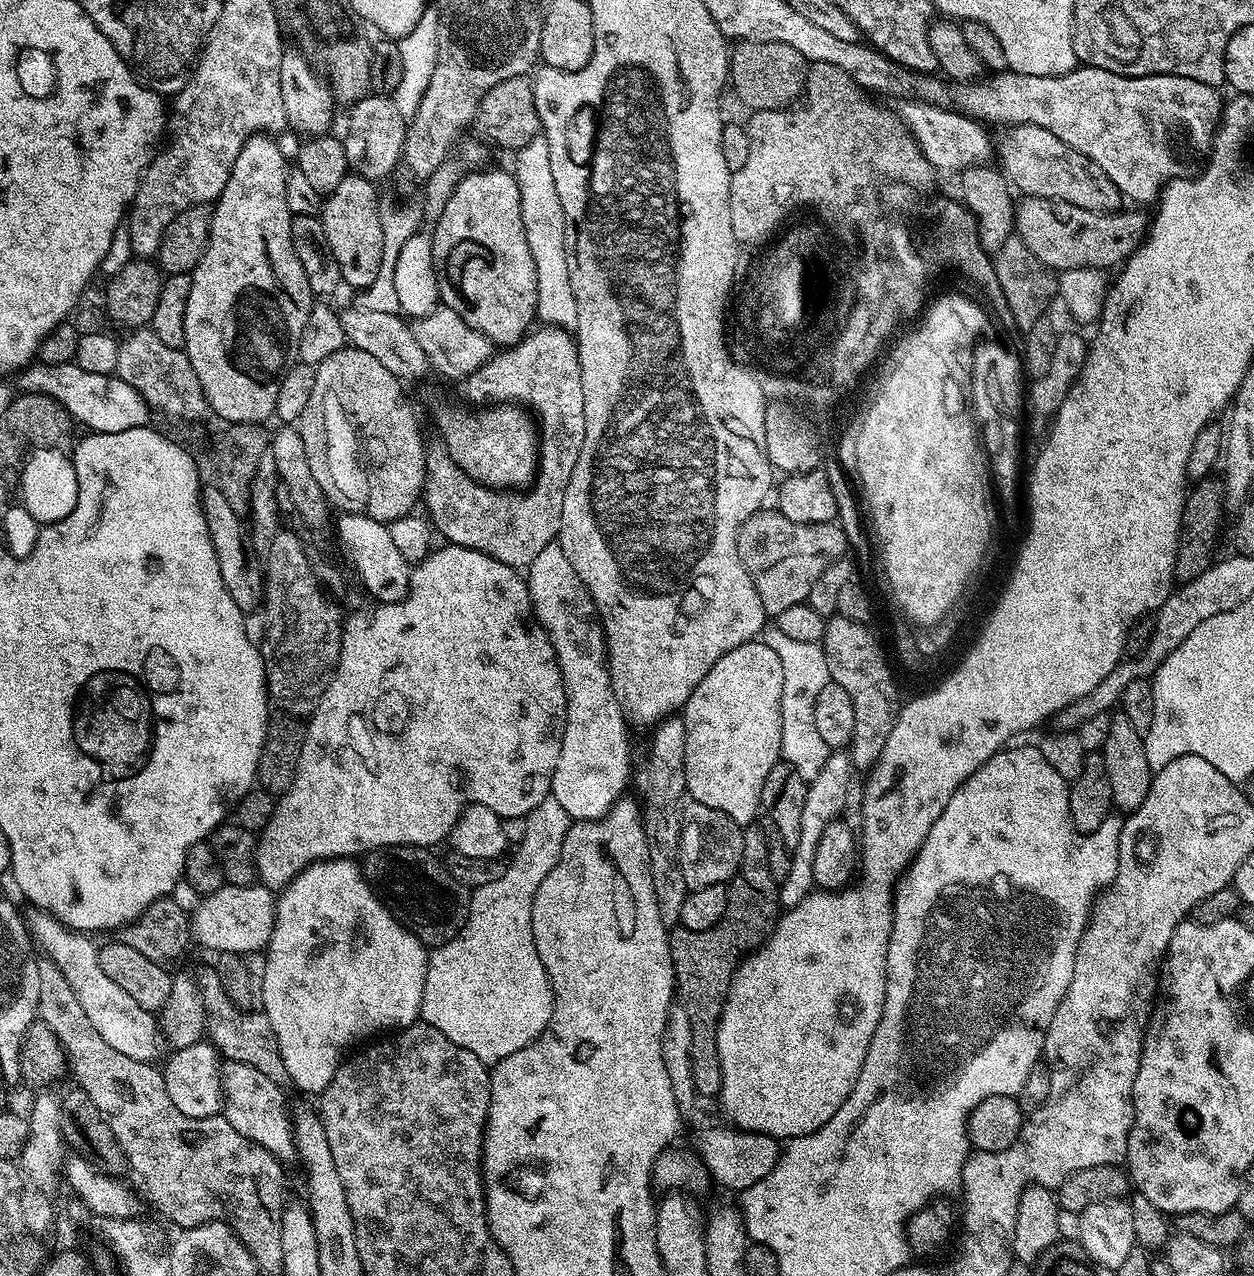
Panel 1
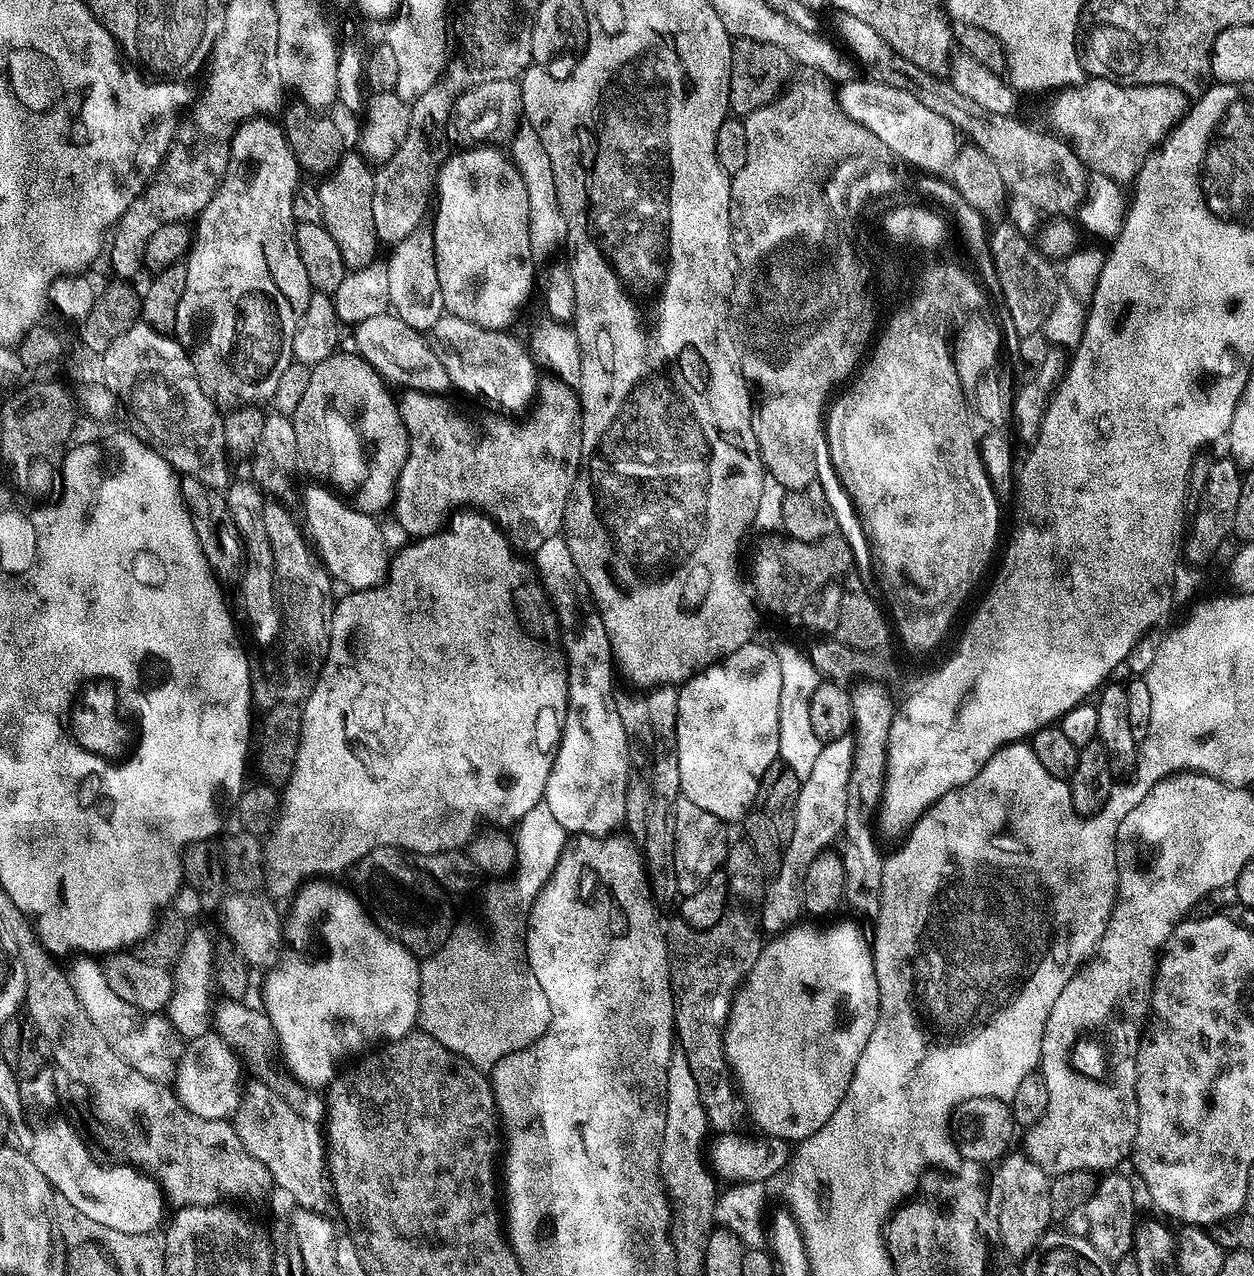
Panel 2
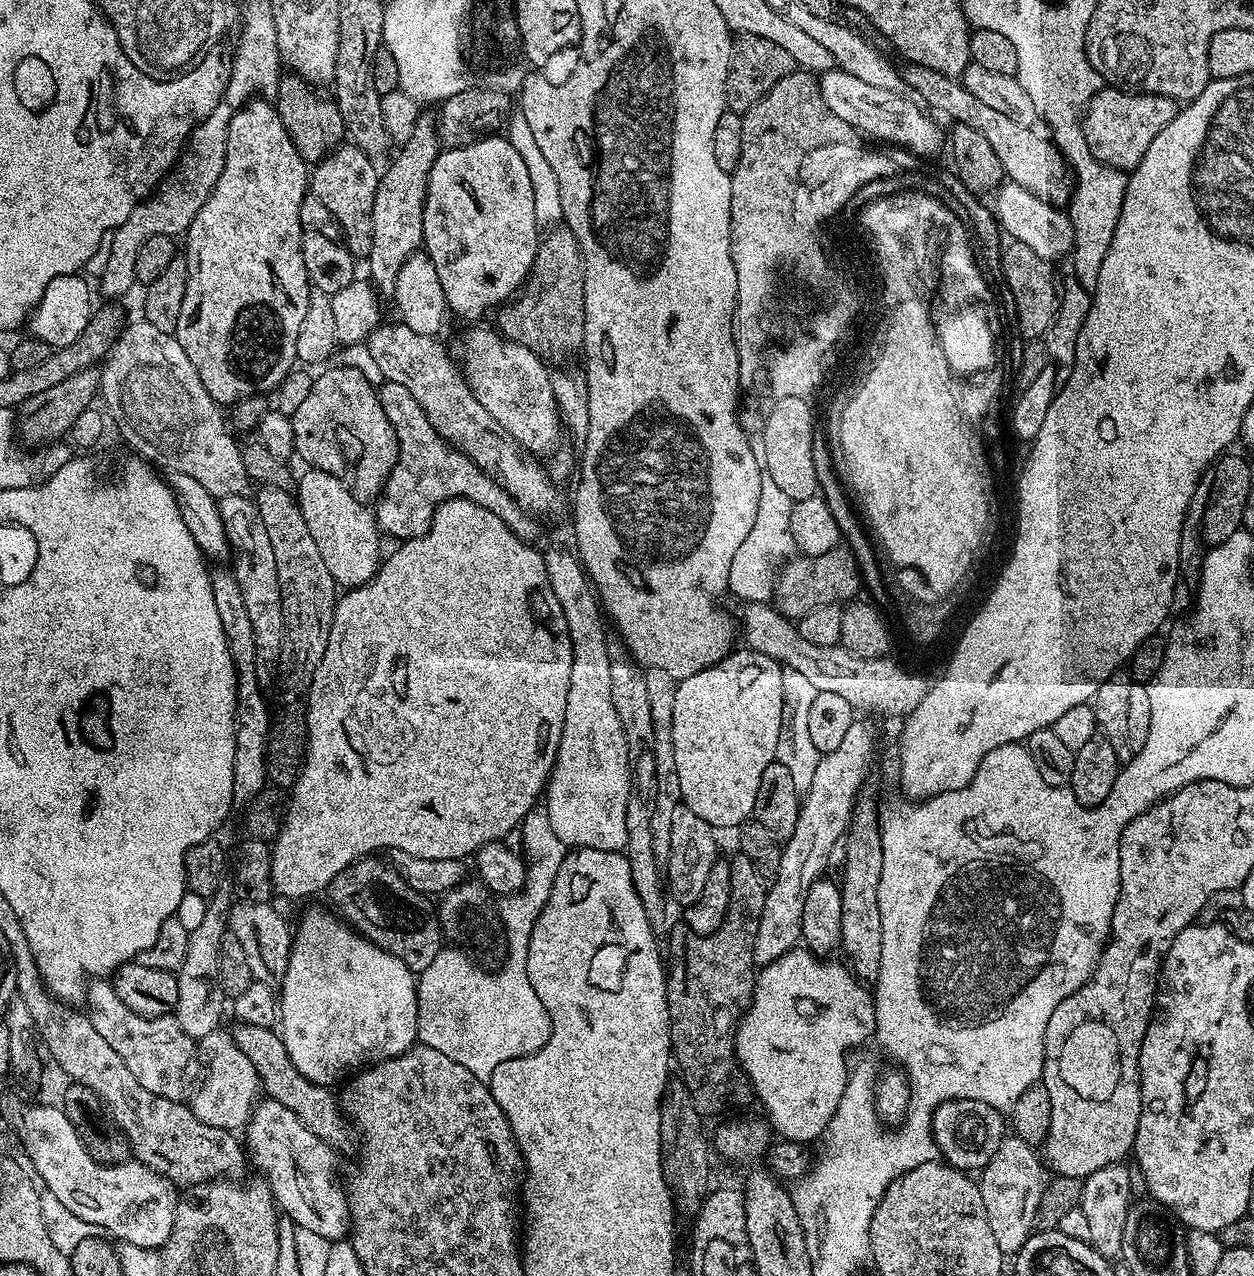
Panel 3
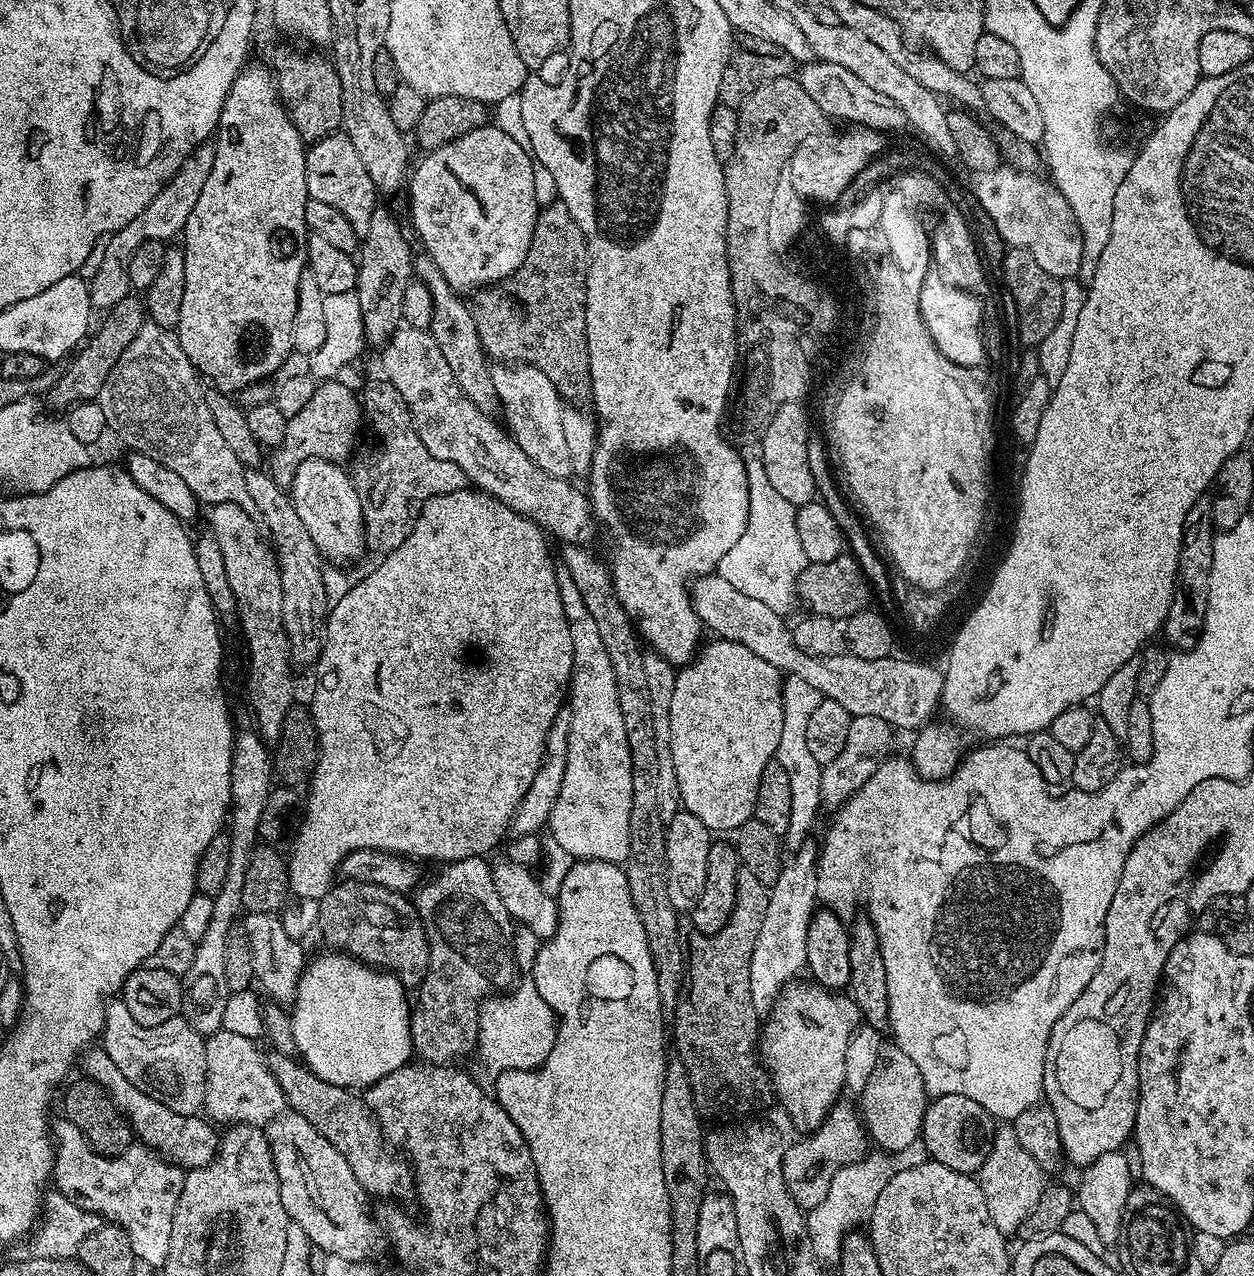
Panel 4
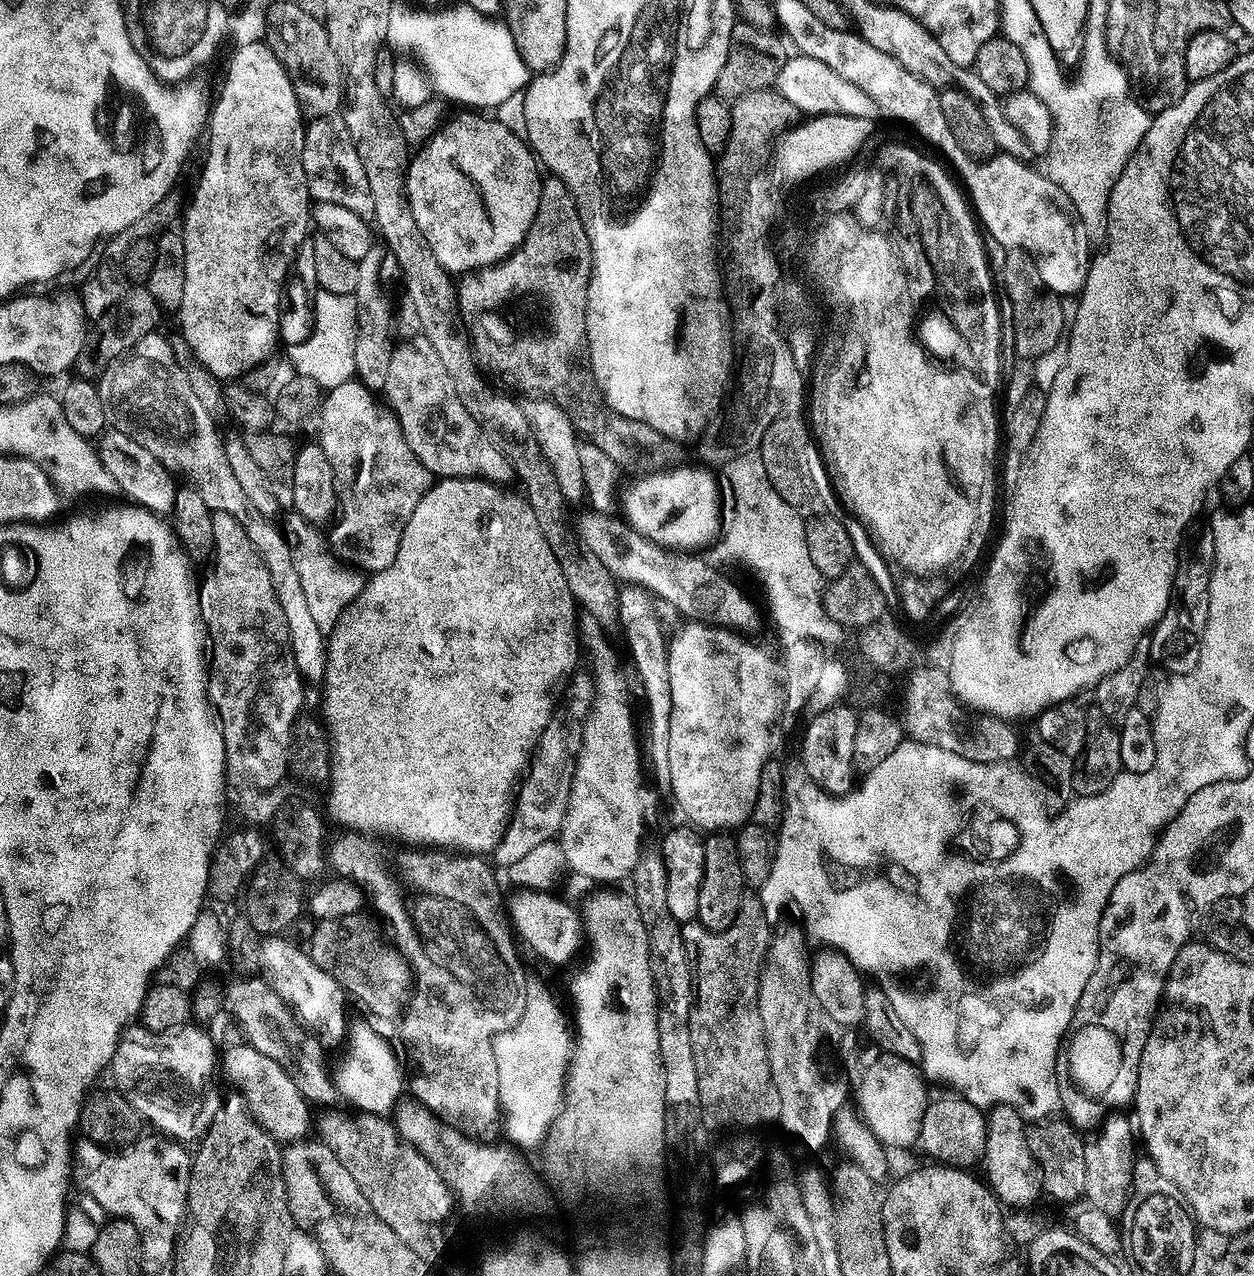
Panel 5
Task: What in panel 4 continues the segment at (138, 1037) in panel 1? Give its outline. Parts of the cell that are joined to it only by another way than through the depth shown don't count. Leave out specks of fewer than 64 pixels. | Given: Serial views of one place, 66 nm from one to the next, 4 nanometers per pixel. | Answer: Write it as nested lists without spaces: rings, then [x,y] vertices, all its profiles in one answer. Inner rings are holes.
[[[109,999],[104,1010],[102,1047],[110,1054],[114,1066],[118,1066],[118,1070],[126,1074],[126,1082],[138,1086],[142,1094],[150,1094],[150,1098],[183,1116],[195,1116],[204,1106],[204,1041],[205,1037],[197,1033],[183,1015],[162,1022],[162,1026],[142,1026],[134,1022],[134,1014],[126,1010],[123,999]]]

